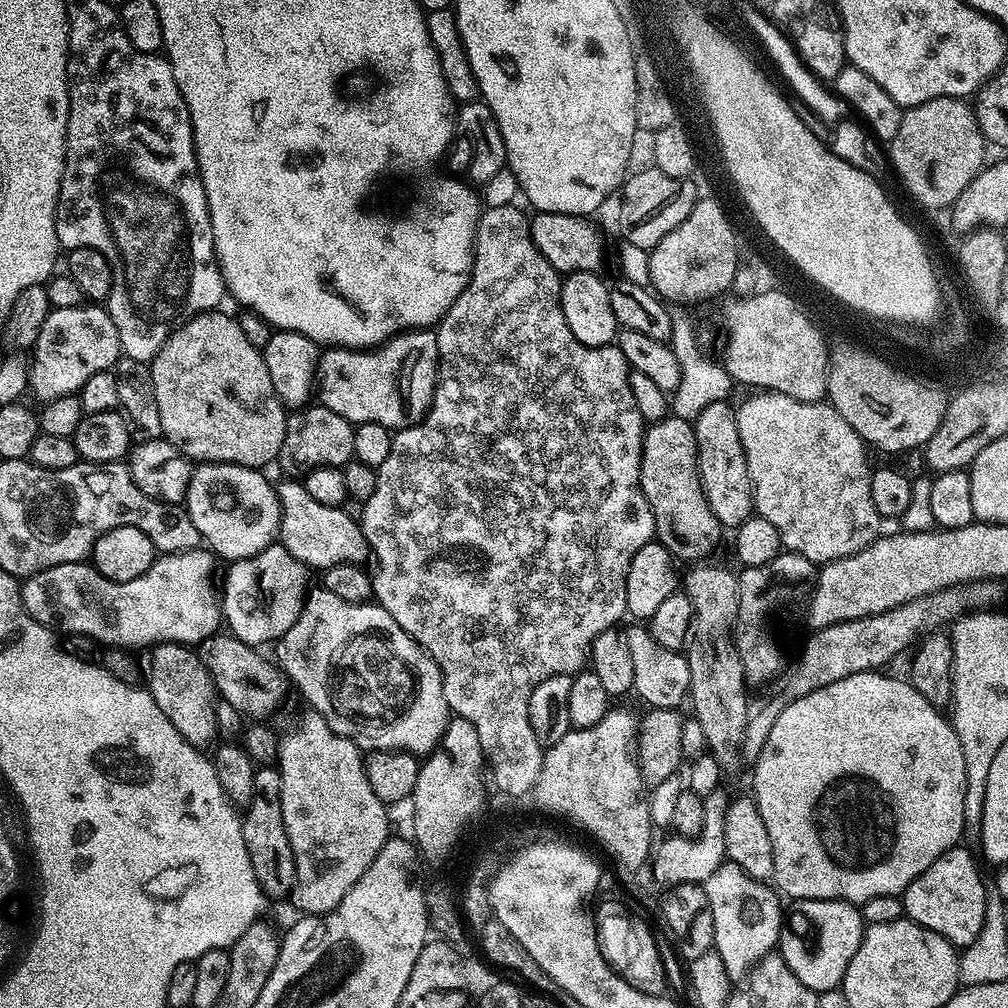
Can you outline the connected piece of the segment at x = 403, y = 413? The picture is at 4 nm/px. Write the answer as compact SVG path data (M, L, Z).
M409 330L371 350L329 347L318 365L318 400L352 425L374 422L390 430L423 420L432 404L440 355L432 330Z

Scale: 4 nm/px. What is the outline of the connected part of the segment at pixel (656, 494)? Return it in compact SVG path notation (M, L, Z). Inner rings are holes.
M669 414L657 424L648 424L642 446L640 485L654 514L655 539L677 561L704 562L720 544L722 526L706 502L696 453L696 430L691 420Z

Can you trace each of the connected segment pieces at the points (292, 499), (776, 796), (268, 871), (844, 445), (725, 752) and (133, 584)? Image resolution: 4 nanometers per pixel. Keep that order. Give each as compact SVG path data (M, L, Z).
M288 478L285 481L285 484L279 485L278 488L280 498L279 543L283 544L286 550L290 550L290 554L294 554L294 558L298 558L298 562L308 565L309 569L312 570L316 570L316 568L317 570L323 570L339 564L363 565L365 563L363 560L369 559L370 549L359 523L351 521L343 513L341 507L322 506L322 502L317 502L315 498L310 498L310 494L306 494L304 485L299 479Z
M880 670L850 674L850 678L830 682L830 686L822 686L822 690L814 690L802 698L787 701L782 714L778 714L778 722L774 722L773 728L770 729L770 735L766 737L766 746L762 746L762 754L758 754L758 758L751 765L752 789L750 789L750 792L758 806L758 814L762 814L762 822L766 822L766 834L770 834L770 850L774 854L774 870L771 879L785 897L788 895L787 899L789 901L844 900L847 904L863 906L866 902L870 902L870 898L878 898L878 894L900 896L910 886L910 882L914 882L914 878L918 878L918 874L922 874L922 870L926 870L926 866L930 866L942 854L946 854L946 850L957 847L961 843L960 835L965 835L966 829L962 818L962 806L966 798L966 758L962 758L962 746L958 746L958 734L952 729L951 719L941 709L934 707L930 702L926 702L926 698L922 698L922 694L918 694L918 690L914 690L914 686L907 679L895 680L892 676L883 676L884 674Z
M260 766L254 774L254 794L246 805L242 816L242 838L246 842L246 854L250 854L250 866L258 878L265 897L276 900L291 897L292 887L296 885L294 870L294 850L290 850L290 838L286 834L286 822L282 822L282 790L280 789L280 769L276 766Z
M760 390L752 395L756 396L738 404L736 421L738 422L738 438L742 438L742 450L746 454L746 466L752 483L752 502L755 515L766 518L766 522L771 522L777 528L781 545L787 551L802 554L802 558L810 558L810 562L814 562L818 566L829 564L830 561L838 558L846 558L858 550L867 548L869 544L873 544L881 535L882 518L878 514L878 510L874 510L874 498L870 498L873 469L868 468L868 456L864 453L866 445L854 430L854 426L850 426L850 422L846 422L846 418L842 418L842 414L838 414L838 410L828 402L802 402L781 392L767 390Z
M712 562L689 568L692 569L682 576L682 590L692 603L692 617L682 651L690 666L688 696L690 704L692 700L691 715L698 726L702 726L702 734L706 734L705 749L721 766L728 766L738 760L750 715L750 685L744 677L742 658L738 658L734 639L740 582L735 571L715 568Z
M203 547L188 552L170 552L157 558L146 574L130 578L130 582L114 582L88 562L50 566L20 584L20 597L30 618L38 623L47 624L64 634L90 636L104 646L129 650L148 650L157 644L198 646L206 638L217 635L222 628L222 600L218 595L217 581L216 584L212 581L215 563L213 553Z

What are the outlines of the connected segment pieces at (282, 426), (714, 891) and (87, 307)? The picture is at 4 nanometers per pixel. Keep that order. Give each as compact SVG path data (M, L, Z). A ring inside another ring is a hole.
M213 310L187 317L166 342L162 342L150 367L154 398L158 398L158 414L162 418L163 439L170 441L189 460L264 470L271 460L273 463L279 457L282 438L286 438L286 409L274 390L274 382L270 382L263 351L242 334L242 326L235 315L227 316L224 310Z
M731 862L720 864L718 870L704 880L703 886L714 918L714 951L726 962L726 974L730 974L732 981L739 982L756 961L769 955L780 943L781 897L775 887L767 888L765 881L755 880L742 866Z
M85 302L69 308L52 308L30 352L31 395L36 395L40 402L75 395L93 374L115 369L121 355L118 326L114 326L107 307Z

